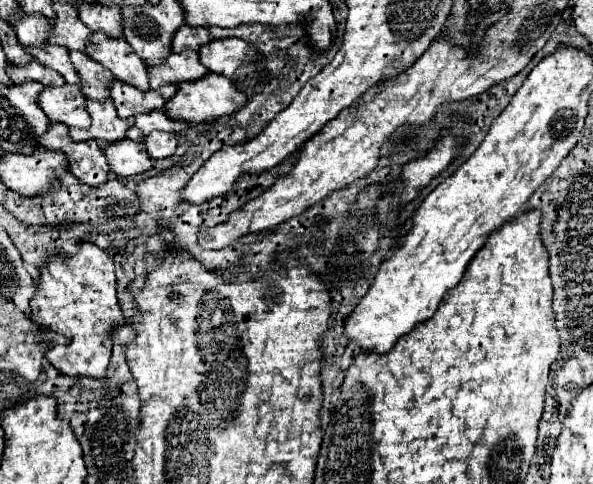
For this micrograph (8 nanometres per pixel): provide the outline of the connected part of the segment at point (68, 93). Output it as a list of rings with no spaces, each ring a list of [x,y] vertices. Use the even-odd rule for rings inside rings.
[[[78,85],[44,87],[38,97],[40,109],[50,121],[66,123],[68,127],[88,127],[88,111],[84,111],[84,95]]]

